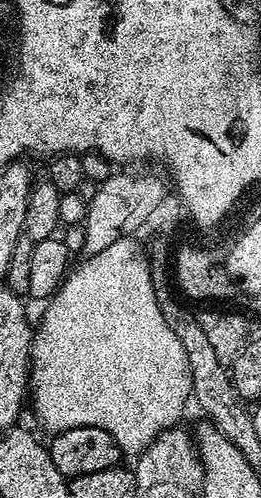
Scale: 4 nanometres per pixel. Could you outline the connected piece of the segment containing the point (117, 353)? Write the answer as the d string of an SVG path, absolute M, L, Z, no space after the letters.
M127 237L120 241L114 241L100 253L89 256L85 261L73 268L67 274L66 280L58 288L48 303L50 308L42 315L42 324L37 324L34 331L34 341L30 344L30 374L28 376L28 391L34 395L34 415L50 430L50 433L76 429L77 427L91 427L92 429L104 429L104 433L112 436L112 441L120 445L120 449L127 456L137 457L142 451L160 437L169 427L179 426L182 414L186 411L186 402L192 399L190 390L190 370L188 369L188 357L184 353L184 345L180 345L176 333L164 321L164 313L160 313L160 305L156 301L156 293L152 289L152 273L150 272L150 261L147 248L137 243L137 238Z

